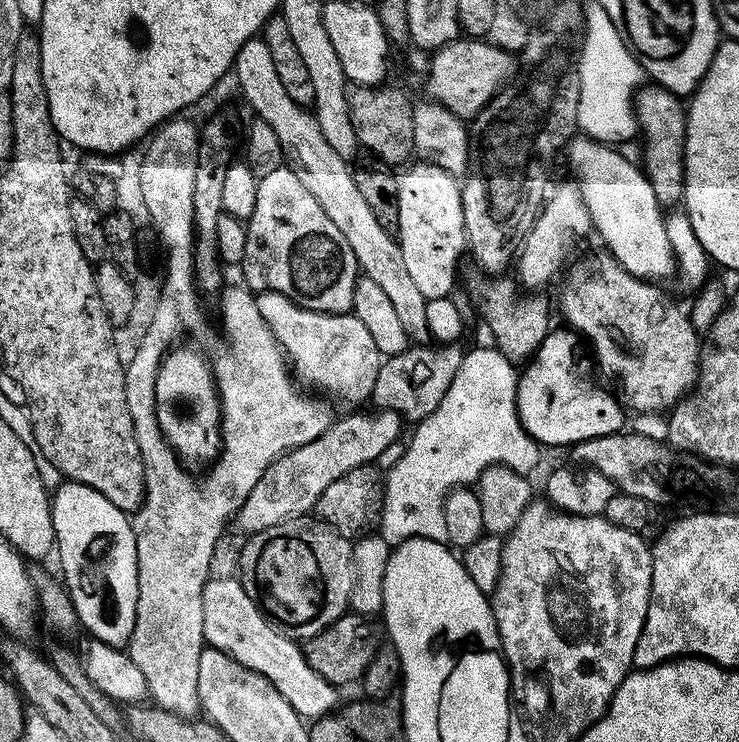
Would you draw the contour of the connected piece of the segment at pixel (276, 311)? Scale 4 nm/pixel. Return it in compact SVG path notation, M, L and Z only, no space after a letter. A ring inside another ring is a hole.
M277 292L259 293L256 305L258 314L262 314L268 323L268 328L290 357L297 373L300 371L306 379L325 388L330 395L341 396L352 404L360 404L371 397L382 355L356 315L306 310Z

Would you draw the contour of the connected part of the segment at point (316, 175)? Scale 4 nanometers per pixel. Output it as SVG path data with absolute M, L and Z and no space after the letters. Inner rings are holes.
M253 38L241 46L236 55L234 65L241 82L242 99L256 111L259 119L265 120L274 134L278 134L278 142L282 146L287 163L293 172L298 174L300 186L308 195L326 210L326 214L349 242L354 257L359 264L359 271L365 277L374 280L375 285L383 289L390 298L395 313L398 314L402 329L409 341L424 346L430 337L426 326L426 306L428 300L417 289L417 283L409 275L403 262L400 241L393 233L378 226L378 218L370 211L370 206L362 198L356 185L356 177L346 165L345 157L340 156L326 138L322 138L322 130L318 126L315 115L305 105L294 102L290 94L282 87L282 81L270 59L270 46L266 46L263 38Z

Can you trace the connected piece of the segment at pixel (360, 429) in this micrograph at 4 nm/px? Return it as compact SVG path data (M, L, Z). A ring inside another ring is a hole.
M376 410L373 413L373 416L348 416L345 420L337 419L331 428L318 438L314 438L314 442L306 442L306 446L298 446L287 452L285 456L279 456L264 471L262 478L258 478L254 490L250 490L250 494L240 505L238 519L244 534L270 530L270 526L278 526L287 520L307 517L315 509L318 498L322 498L322 493L334 481L342 478L342 474L350 474L350 470L363 464L376 464L379 456L399 438L402 417L399 412Z

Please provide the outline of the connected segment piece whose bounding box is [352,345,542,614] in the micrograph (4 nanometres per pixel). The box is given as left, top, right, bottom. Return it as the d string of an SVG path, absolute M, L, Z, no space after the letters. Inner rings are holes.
M489 345L467 349L438 410L415 425L416 433L408 449L386 472L379 534L369 534L354 544L356 588L352 592L352 604L360 607L357 609L361 613L381 611L382 578L386 574L390 546L419 536L441 542L448 540L444 502L450 490L475 485L491 464L507 464L521 474L532 474L539 466L541 445L522 426L516 412L518 380L517 367L498 348Z

